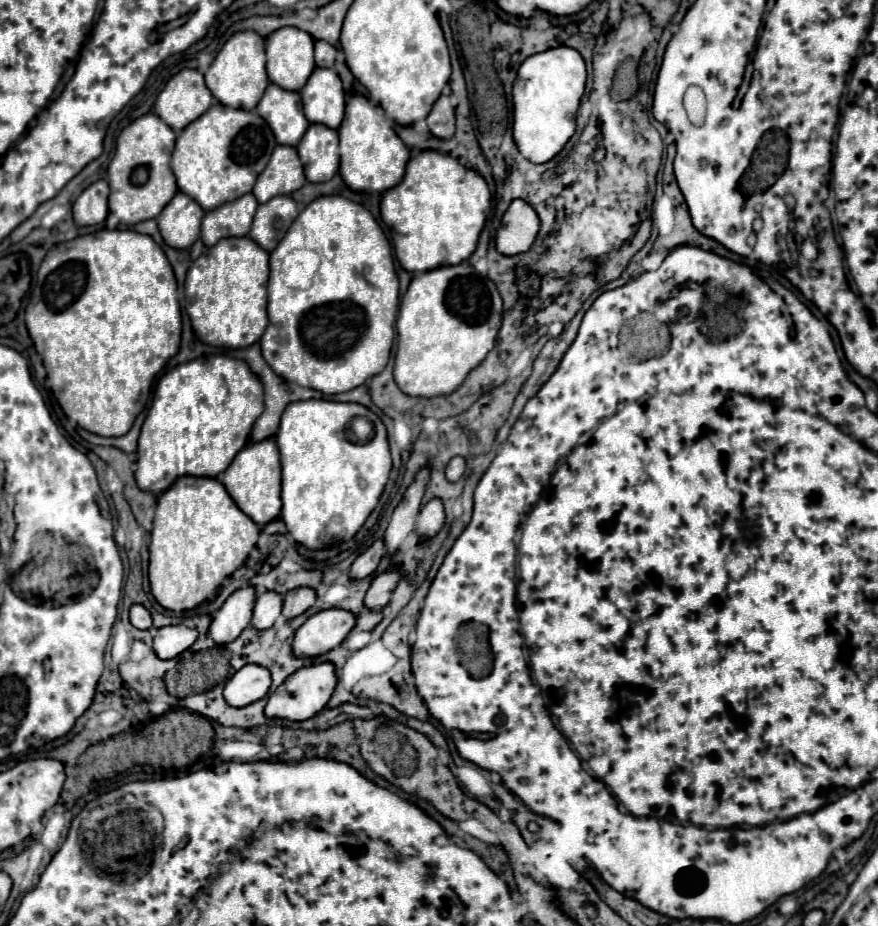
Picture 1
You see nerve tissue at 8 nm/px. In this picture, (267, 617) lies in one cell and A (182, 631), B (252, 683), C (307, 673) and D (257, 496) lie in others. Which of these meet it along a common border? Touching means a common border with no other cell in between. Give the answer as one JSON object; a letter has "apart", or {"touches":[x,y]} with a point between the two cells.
{"A":"apart","B":"apart","C":"apart","D":"apart"}

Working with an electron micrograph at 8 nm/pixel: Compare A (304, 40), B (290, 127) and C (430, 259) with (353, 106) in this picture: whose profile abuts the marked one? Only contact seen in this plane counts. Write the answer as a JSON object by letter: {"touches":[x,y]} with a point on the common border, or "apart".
{"A":"apart","B":"apart","C":{"touches":[402,175]}}

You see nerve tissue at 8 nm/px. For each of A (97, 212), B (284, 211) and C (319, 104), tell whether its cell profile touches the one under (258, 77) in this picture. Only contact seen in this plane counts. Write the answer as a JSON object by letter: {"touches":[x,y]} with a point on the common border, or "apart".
{"A":"apart","B":"apart","C":"apart"}

